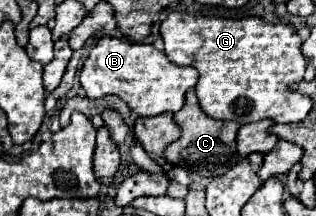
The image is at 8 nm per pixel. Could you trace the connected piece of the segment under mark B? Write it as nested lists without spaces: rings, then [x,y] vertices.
[[[102,37],[98,45],[92,47],[80,71],[80,85],[88,99],[98,99],[108,93],[118,95],[140,117],[180,111],[184,105],[184,93],[194,87],[196,81],[198,71],[194,67],[178,67],[170,63],[162,51],[148,43],[126,43],[116,37]]]

